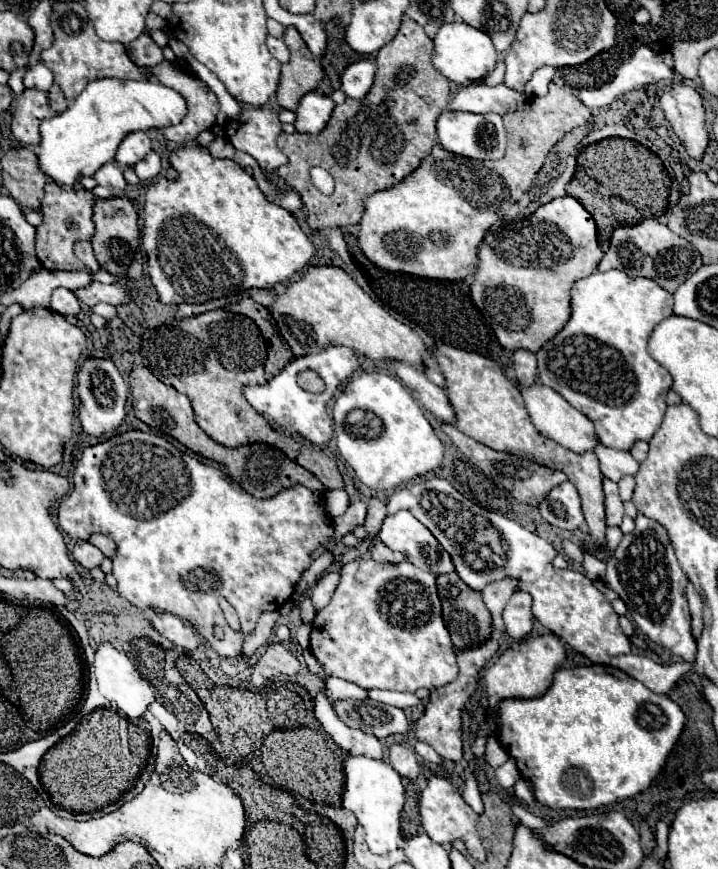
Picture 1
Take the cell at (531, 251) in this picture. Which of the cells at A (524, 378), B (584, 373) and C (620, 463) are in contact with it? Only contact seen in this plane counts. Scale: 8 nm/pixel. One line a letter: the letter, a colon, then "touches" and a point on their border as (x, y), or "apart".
A: touches (525, 350)
B: touches (570, 309)
C: apart

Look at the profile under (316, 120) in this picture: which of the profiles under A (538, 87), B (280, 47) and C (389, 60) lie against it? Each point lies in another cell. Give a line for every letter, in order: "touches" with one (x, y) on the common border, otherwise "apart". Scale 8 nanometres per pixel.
A: apart
B: apart
C: touches (321, 129)

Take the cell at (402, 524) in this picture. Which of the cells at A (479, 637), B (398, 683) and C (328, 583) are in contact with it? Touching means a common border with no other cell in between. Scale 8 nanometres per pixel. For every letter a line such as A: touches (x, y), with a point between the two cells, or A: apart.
A: touches (445, 573)
B: touches (420, 568)
C: apart

